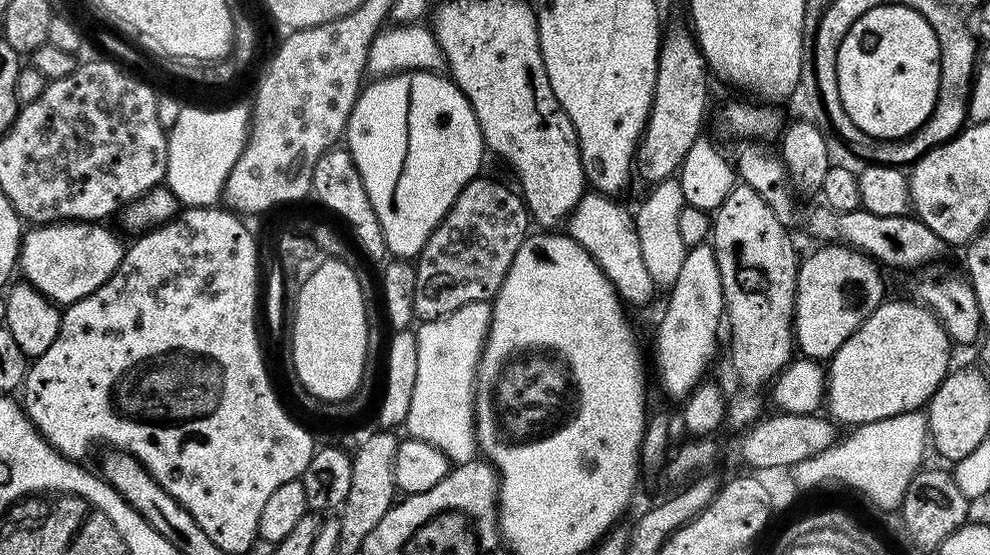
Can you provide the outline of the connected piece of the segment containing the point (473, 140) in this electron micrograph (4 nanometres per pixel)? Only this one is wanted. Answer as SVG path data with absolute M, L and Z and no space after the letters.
M394 72L390 76L381 76L373 79L373 84L367 83L360 89L360 96L352 107L352 113L348 115L348 127L346 129L346 147L352 155L352 161L358 166L358 174L366 186L366 194L370 198L370 206L374 206L374 214L378 214L378 222L382 226L382 234L386 238L386 246L389 253L396 258L415 258L419 256L422 246L426 246L426 238L442 222L442 218L450 210L454 198L467 186L471 180L475 180L481 171L480 163L486 157L486 145L484 135L478 126L478 118L470 106L468 99L462 94L462 90L456 85L455 80L447 75L435 72Z

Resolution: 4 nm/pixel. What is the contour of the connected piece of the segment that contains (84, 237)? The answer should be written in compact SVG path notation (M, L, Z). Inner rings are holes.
M57 222L54 224L41 224L39 226L29 227L27 231L23 233L22 243L20 245L20 262L18 268L21 273L24 271L23 279L57 306L67 306L78 302L82 298L86 298L90 294L94 294L94 290L98 290L98 286L102 286L114 274L114 270L120 265L120 259L124 256L126 247L125 241L120 241L110 229L104 227L108 226L100 222Z

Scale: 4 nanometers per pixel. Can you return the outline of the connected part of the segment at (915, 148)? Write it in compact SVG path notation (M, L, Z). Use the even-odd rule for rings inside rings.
M943 55L940 59L939 96L936 99L935 109L924 126L908 139L881 145L879 161L889 166L906 166L915 163L930 149L952 140L965 127L968 120L968 102L971 95L970 79L973 71L974 61L970 58L957 63L954 58Z

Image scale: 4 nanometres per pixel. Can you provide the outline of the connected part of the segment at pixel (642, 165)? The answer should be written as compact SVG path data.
M665 27L660 41L652 109L644 125L644 134L640 138L634 161L635 171L639 175L641 172L651 182L665 180L679 169L686 154L690 154L690 146L701 139L704 115L708 112L710 69L700 52L695 35L685 28Z

